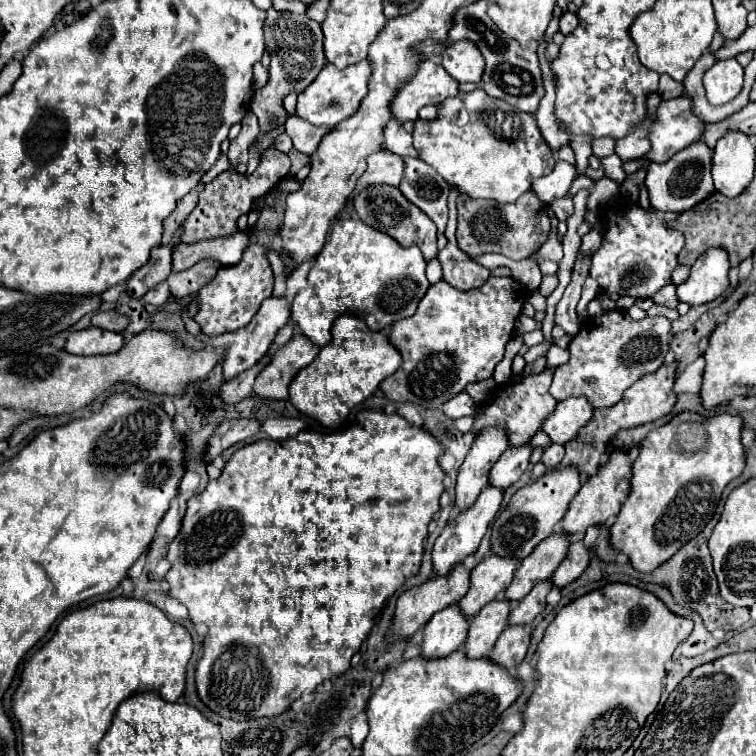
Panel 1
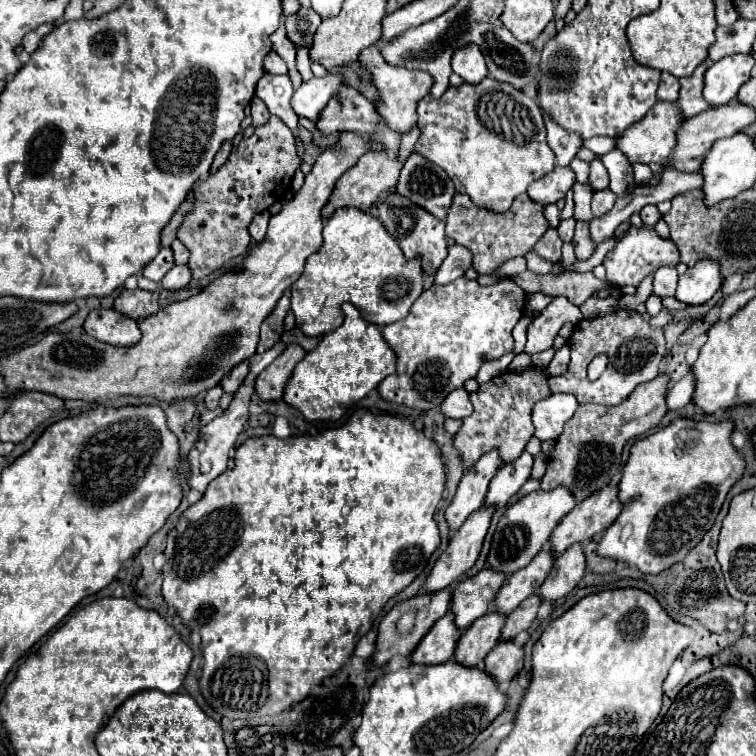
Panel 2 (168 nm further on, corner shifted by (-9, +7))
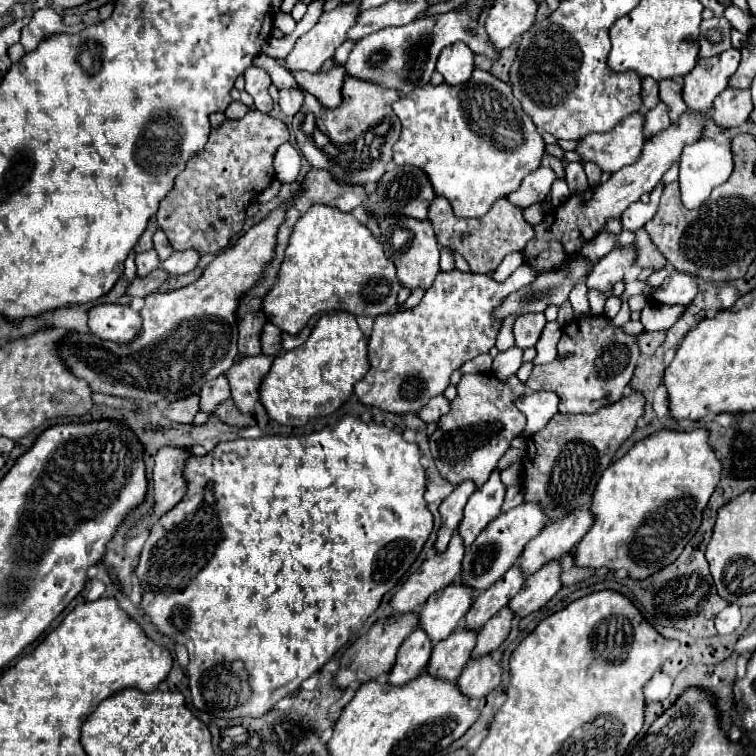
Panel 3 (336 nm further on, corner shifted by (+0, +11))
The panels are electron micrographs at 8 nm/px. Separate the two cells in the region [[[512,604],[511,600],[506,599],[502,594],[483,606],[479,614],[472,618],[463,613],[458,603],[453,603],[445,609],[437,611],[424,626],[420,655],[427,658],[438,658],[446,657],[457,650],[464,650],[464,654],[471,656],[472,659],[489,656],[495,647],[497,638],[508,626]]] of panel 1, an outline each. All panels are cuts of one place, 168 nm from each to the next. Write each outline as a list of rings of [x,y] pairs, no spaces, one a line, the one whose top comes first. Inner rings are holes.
[[[504,597],[490,601],[480,609],[479,614],[470,618],[470,627],[466,643],[462,645],[464,654],[479,659],[491,654],[495,642],[508,626],[512,602]]]
[[[458,603],[437,611],[424,626],[421,656],[446,657],[462,650],[470,627],[470,617],[465,615]]]

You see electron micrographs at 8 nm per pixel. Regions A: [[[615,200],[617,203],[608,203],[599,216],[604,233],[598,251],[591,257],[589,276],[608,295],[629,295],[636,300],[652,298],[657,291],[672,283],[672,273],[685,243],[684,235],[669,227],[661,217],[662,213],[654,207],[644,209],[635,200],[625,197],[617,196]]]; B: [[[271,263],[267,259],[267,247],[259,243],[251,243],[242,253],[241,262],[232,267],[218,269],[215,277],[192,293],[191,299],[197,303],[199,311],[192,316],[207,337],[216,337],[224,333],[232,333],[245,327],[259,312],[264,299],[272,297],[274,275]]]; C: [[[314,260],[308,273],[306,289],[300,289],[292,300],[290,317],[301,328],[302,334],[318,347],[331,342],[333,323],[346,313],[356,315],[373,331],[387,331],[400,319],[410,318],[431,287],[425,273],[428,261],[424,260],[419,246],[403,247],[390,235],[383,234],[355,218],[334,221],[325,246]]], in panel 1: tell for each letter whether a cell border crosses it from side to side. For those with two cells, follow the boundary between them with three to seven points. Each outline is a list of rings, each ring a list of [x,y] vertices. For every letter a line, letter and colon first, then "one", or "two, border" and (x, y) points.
A: one
B: one
C: one

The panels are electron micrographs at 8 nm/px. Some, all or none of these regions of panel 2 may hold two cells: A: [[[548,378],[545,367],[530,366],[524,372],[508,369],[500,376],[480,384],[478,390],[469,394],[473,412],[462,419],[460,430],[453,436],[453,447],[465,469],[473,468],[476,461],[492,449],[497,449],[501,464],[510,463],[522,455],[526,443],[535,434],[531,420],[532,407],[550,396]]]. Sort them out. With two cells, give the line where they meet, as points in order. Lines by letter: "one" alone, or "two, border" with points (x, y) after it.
A: one

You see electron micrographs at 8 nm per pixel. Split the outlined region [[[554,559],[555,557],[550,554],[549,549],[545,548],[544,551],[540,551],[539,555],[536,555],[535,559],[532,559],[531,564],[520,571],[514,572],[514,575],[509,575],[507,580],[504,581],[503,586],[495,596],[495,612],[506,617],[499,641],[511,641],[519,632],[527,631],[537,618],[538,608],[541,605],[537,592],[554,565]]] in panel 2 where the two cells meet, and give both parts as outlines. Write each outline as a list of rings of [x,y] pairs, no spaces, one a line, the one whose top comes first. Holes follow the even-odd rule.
[[[545,548],[536,555],[535,559],[532,559],[531,564],[514,572],[514,575],[509,575],[496,593],[495,612],[507,617],[523,600],[537,595],[538,589],[554,565],[554,559],[549,549]]]
[[[532,595],[523,600],[514,611],[506,617],[499,641],[511,641],[519,632],[527,631],[537,618],[541,600],[538,595]]]

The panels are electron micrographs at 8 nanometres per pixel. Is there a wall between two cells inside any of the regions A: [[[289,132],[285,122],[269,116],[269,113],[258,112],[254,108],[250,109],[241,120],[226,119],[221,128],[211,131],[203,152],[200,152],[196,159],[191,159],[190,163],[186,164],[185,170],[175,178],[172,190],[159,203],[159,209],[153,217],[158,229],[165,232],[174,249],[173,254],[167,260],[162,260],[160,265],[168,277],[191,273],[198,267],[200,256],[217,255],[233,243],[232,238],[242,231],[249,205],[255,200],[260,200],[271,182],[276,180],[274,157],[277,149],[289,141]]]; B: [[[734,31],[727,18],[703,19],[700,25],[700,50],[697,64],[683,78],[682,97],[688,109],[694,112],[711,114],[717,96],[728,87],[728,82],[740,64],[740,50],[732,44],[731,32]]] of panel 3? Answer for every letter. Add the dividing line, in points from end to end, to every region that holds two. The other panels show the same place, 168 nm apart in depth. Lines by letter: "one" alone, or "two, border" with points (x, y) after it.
A: two, border (174, 251), (195, 250), (200, 255)
B: two, border (733, 47), (709, 57), (698, 57)

